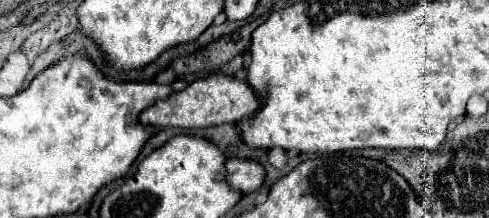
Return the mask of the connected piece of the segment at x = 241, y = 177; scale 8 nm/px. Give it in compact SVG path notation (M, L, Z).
M232 157L226 161L226 171L228 171L226 179L230 181L230 185L234 185L234 189L238 189L242 193L258 191L266 179L264 165L254 159Z

